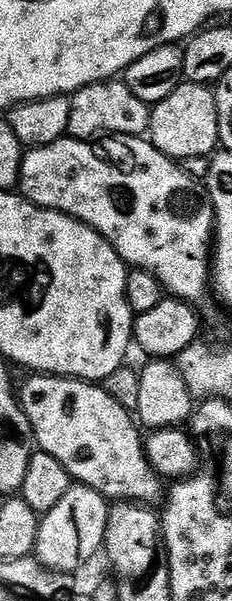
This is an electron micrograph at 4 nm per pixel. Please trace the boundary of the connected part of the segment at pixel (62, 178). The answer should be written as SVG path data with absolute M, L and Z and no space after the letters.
M133 137L128 140L129 143L129 163L133 167L120 167L117 163L112 163L109 159L104 159L99 152L93 148L92 142L84 139L63 138L55 141L46 147L35 147L25 152L25 160L21 163L21 182L19 184L20 194L24 195L29 202L35 204L37 207L45 207L48 211L62 211L63 214L69 215L72 219L78 219L79 222L87 224L88 227L93 227L102 235L112 247L117 250L119 257L130 268L146 271L151 273L160 281L162 288L170 296L184 299L186 301L197 301L204 291L207 291L207 284L210 282L211 273L209 264L211 261L211 240L215 234L213 229L213 208L209 206L208 202L203 201L197 196L197 191L193 188L193 183L189 180L188 175L180 171L178 164L165 156L162 151L157 151L153 144L141 137Z

